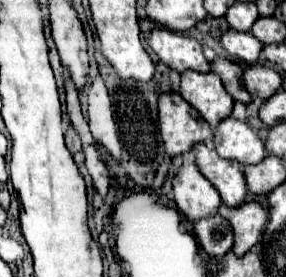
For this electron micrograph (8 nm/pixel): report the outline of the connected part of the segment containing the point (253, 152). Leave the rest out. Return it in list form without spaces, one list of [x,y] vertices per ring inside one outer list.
[[[226,117],[214,129],[214,147],[220,157],[234,159],[242,165],[254,165],[266,157],[260,137],[244,121],[234,117]]]

